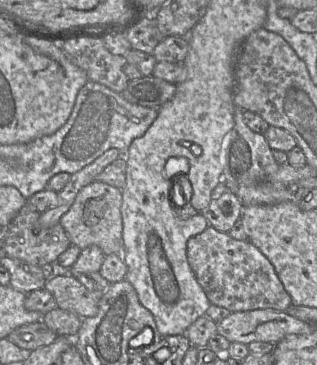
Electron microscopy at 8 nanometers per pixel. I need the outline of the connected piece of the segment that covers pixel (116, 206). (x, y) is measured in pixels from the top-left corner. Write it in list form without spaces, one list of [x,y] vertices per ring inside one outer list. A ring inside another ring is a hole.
[[[94,180],[83,187],[69,208],[62,216],[60,224],[68,235],[71,244],[76,245],[81,250],[97,245],[104,255],[118,254],[122,257],[122,191],[116,187]]]

